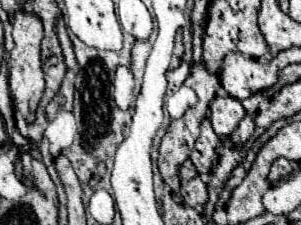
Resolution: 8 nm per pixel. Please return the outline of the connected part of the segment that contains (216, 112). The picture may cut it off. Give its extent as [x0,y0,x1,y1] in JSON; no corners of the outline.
[209,97,245,137]

